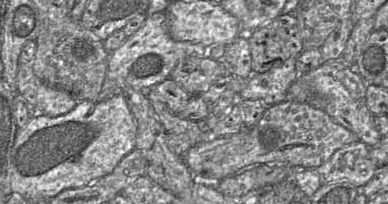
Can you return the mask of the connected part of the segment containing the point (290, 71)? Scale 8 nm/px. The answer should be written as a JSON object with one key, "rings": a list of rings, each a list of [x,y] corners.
{"rings":[[[291,56],[280,66],[263,73],[251,74],[240,96],[242,100],[259,99],[267,106],[284,102],[297,76],[296,57]]]}

